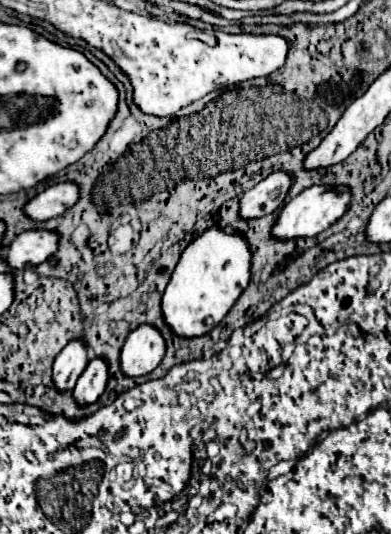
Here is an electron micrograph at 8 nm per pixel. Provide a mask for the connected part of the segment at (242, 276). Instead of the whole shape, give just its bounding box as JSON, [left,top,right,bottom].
[162,227,250,339]

